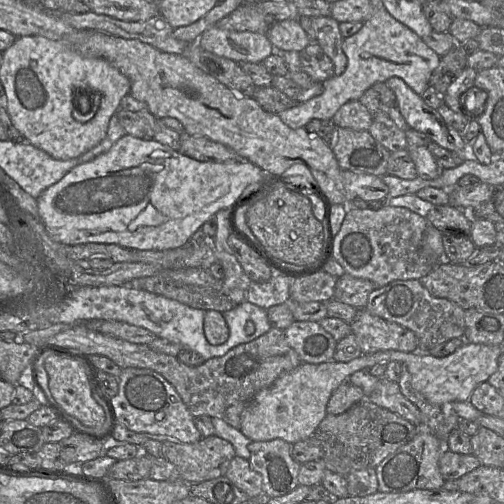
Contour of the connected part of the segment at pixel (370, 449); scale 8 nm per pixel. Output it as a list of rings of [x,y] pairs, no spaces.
[[[364,399],[340,415],[327,414],[313,436],[323,449],[325,468],[346,477],[357,470],[376,468],[388,455],[410,442],[418,433],[418,428],[399,415]]]

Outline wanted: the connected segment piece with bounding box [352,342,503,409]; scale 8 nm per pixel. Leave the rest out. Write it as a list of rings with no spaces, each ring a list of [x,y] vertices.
[[[463,342],[453,353],[444,357],[434,357],[427,352],[401,352],[395,350],[378,351],[362,354],[352,361],[365,363],[365,369],[377,363],[396,361],[407,367],[411,376],[411,386],[415,392],[424,397],[431,404],[447,409],[453,402],[466,402],[474,389],[497,370],[502,346],[488,346]]]

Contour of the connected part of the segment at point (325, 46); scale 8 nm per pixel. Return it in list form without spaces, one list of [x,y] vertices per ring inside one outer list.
[[[331,16],[313,17],[316,42],[334,64],[334,75],[340,75],[346,68],[347,57],[342,50],[343,36],[339,22]]]

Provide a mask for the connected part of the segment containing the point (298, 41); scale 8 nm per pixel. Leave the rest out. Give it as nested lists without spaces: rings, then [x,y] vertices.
[[[295,19],[273,21],[266,35],[278,52],[300,52],[311,43]]]

